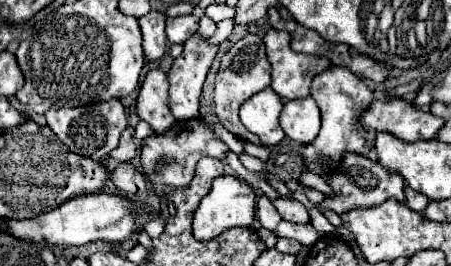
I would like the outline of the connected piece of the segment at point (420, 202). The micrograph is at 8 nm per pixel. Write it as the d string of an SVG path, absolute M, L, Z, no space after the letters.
M405 187L405 203L407 203L413 211L423 213L425 207L427 207L427 203L429 203L429 199L427 199L425 195L419 195L419 193L413 191L411 187Z

